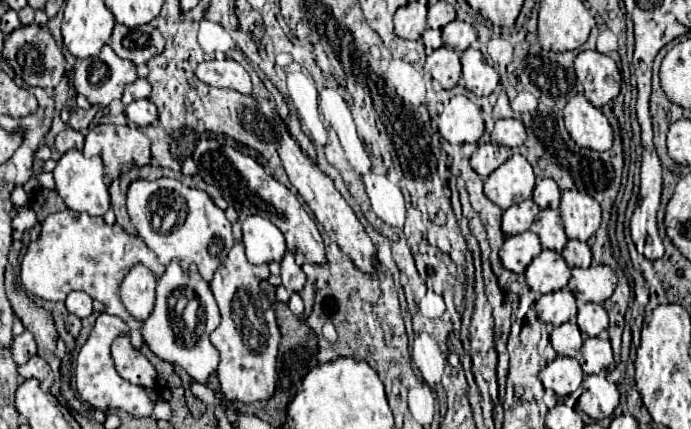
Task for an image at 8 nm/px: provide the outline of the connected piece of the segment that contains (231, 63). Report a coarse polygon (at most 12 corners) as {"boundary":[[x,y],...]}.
{"boundary":[[234,59],[202,61],[196,77],[212,87],[252,93],[248,71]]}

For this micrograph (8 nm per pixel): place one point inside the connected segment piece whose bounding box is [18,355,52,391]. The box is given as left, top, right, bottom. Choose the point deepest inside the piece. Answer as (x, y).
(38, 368)

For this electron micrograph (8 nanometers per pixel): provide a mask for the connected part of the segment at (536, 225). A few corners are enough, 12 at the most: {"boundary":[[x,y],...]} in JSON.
{"boundary":[[542,209],[530,231],[544,249],[568,243],[560,211]]}

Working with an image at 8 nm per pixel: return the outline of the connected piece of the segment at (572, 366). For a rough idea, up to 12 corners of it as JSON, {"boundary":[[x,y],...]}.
{"boundary":[[558,355],[540,381],[558,397],[574,393],[584,379],[578,359]]}

